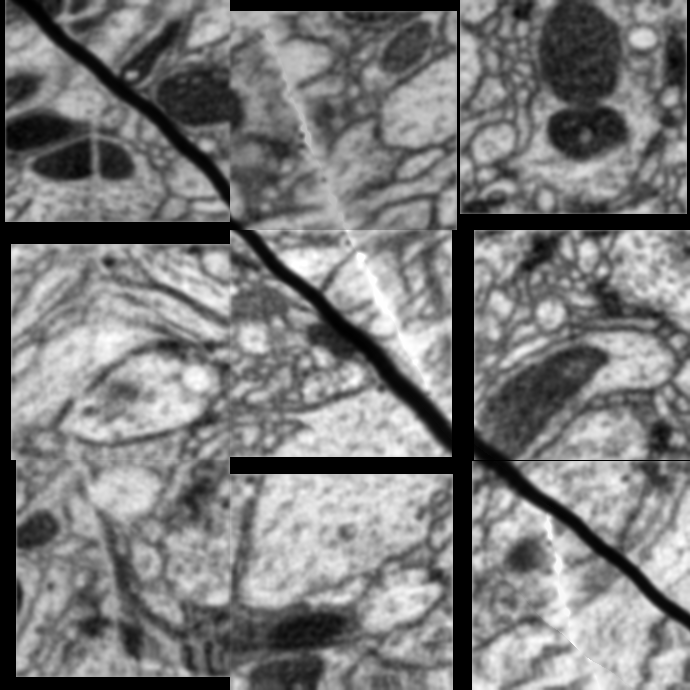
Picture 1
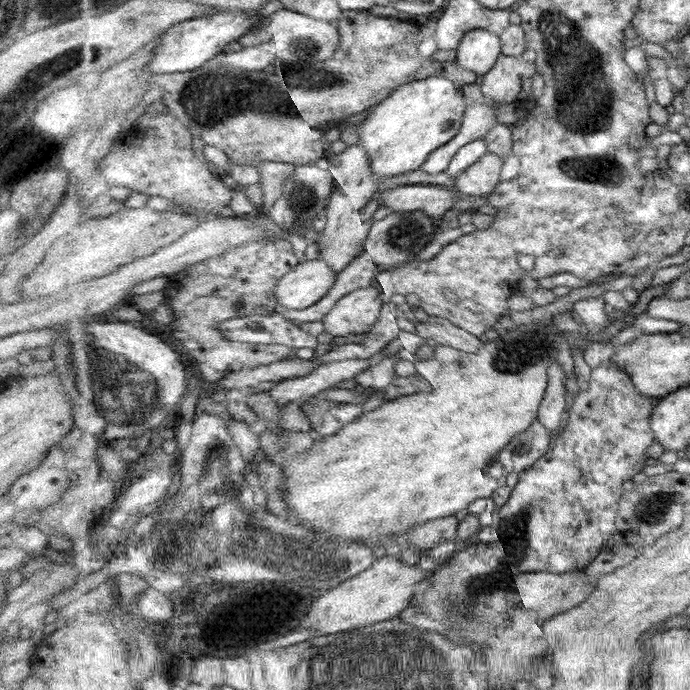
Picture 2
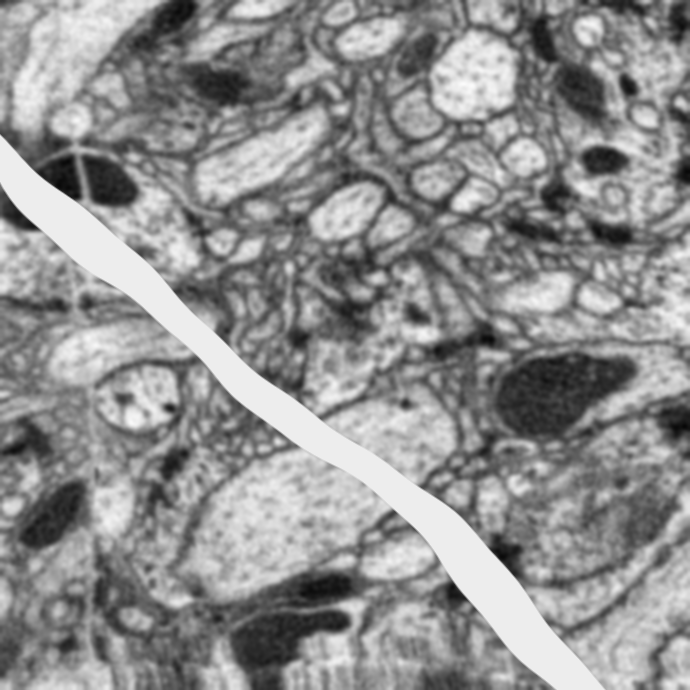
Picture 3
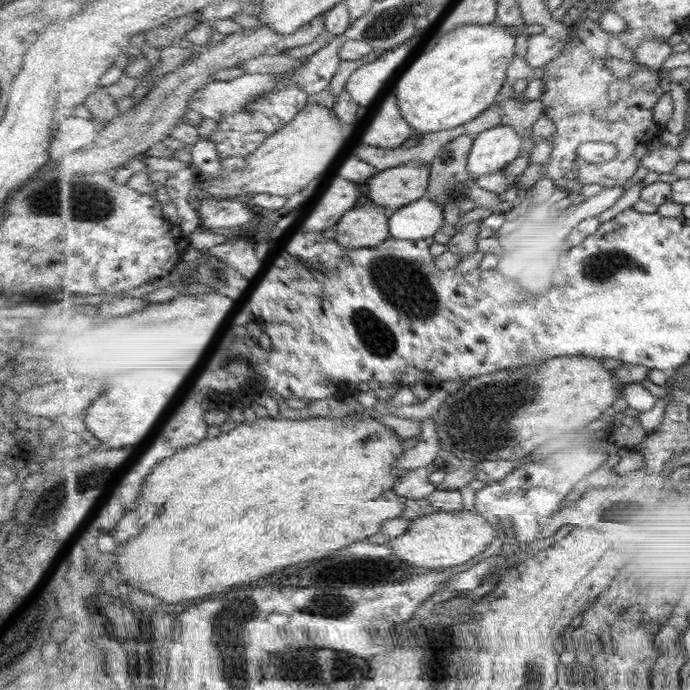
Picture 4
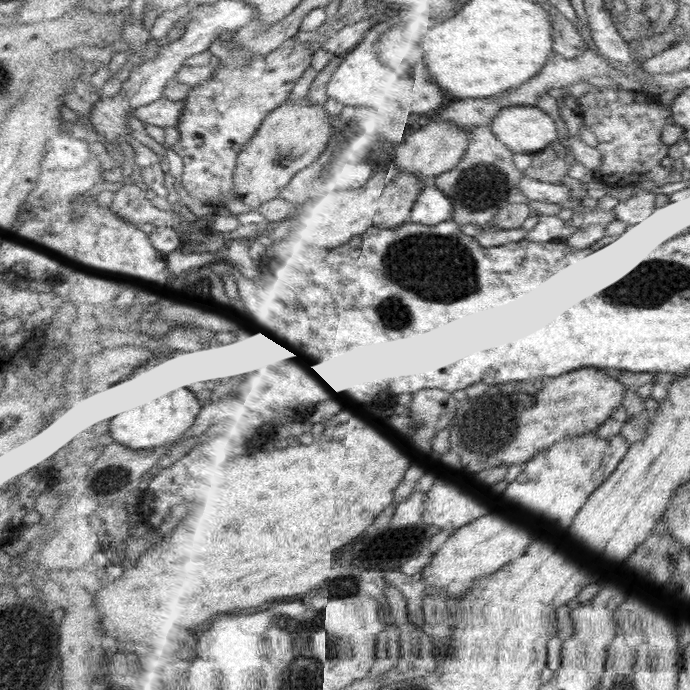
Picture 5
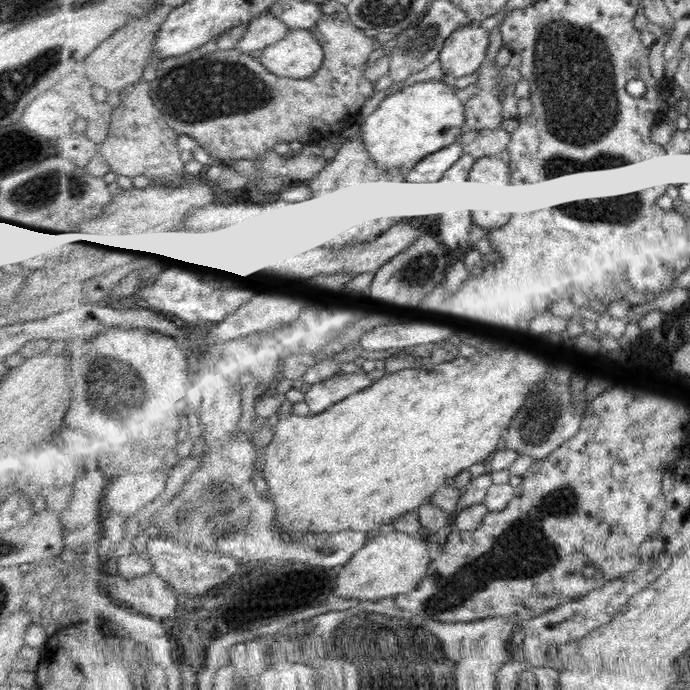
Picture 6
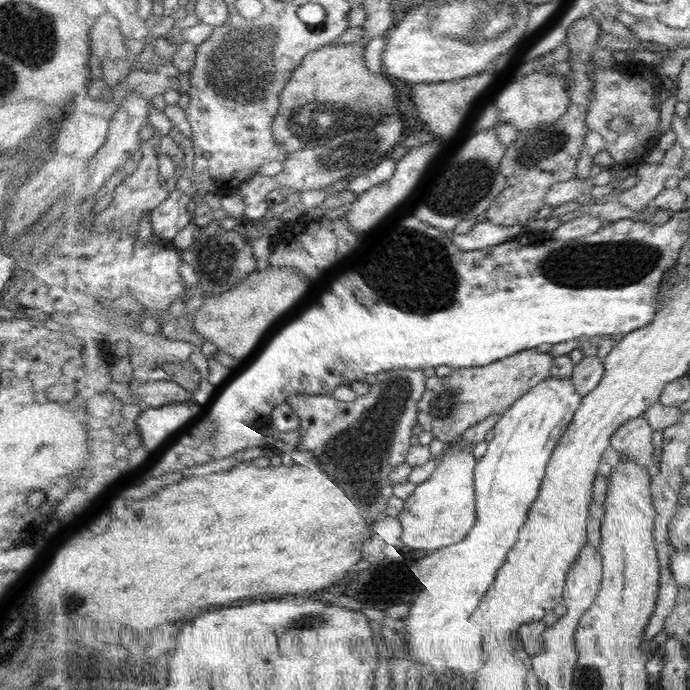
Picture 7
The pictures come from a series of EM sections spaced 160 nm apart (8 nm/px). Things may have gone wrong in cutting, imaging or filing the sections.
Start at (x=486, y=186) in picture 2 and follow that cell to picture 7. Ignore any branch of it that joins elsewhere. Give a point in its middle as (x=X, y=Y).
(x=540, y=100)

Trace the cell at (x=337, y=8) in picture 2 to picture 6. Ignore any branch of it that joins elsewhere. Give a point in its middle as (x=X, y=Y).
(x=299, y=13)

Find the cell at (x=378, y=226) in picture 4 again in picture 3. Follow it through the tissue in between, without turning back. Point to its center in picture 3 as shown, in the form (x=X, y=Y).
(x=396, y=222)

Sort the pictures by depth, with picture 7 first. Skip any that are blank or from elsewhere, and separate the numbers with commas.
7, 5, 4, 3, 1, 6, 2

